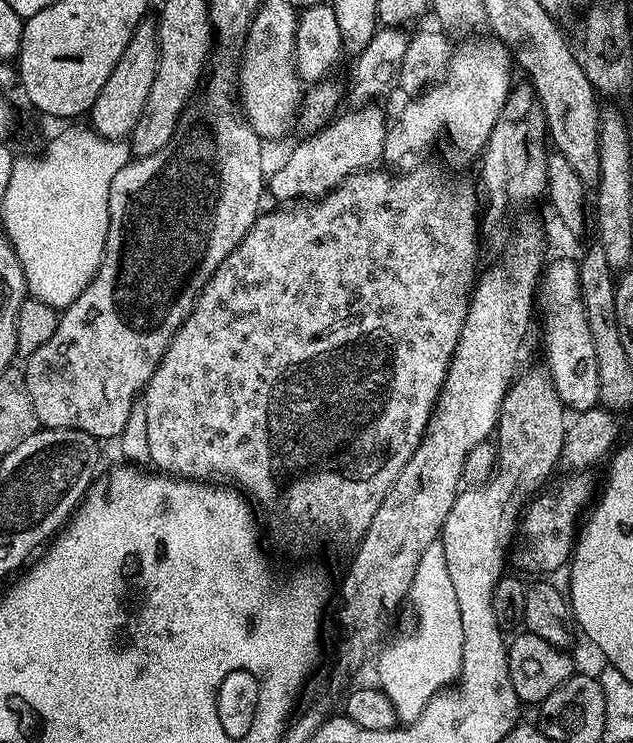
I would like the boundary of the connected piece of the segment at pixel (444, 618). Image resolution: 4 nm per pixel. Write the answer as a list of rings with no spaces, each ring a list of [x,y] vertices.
[[[431,551],[422,554],[412,578],[410,604],[412,600],[412,608],[416,611],[416,629],[402,629],[384,649],[379,649],[380,657],[376,660],[376,676],[380,679],[378,688],[393,703],[397,721],[400,722],[416,720],[418,714],[422,714],[426,702],[430,702],[436,692],[456,683],[462,666],[462,618],[458,614],[454,586],[450,586],[447,574],[432,572],[432,555]]]

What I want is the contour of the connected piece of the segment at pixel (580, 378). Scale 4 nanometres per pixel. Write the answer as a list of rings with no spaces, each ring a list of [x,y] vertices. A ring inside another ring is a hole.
[[[575,259],[573,260],[556,260],[547,265],[543,269],[542,279],[538,284],[538,302],[540,302],[544,308],[544,360],[546,365],[546,371],[549,376],[552,377],[552,385],[556,387],[556,393],[559,394],[560,400],[569,409],[575,410],[576,412],[585,412],[588,408],[597,407],[600,391],[598,390],[598,358],[594,358],[594,338],[590,338],[590,326],[586,326],[586,314],[584,313],[584,307],[580,301],[580,283],[578,282],[578,264]]]

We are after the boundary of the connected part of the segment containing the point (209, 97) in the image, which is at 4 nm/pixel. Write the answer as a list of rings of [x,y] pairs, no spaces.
[[[218,52],[215,53],[211,61],[210,71],[207,73],[202,87],[188,101],[184,113],[178,118],[170,142],[166,142],[166,146],[162,146],[162,150],[158,150],[154,154],[129,159],[128,164],[122,166],[122,170],[118,170],[118,174],[114,174],[114,182],[110,182],[110,198],[108,199],[108,233],[104,247],[104,262],[86,286],[86,290],[82,290],[82,294],[78,294],[78,298],[70,307],[60,312],[58,330],[54,330],[54,338],[49,338],[42,346],[38,346],[38,350],[34,350],[34,354],[30,354],[26,358],[25,364],[28,365],[23,365],[22,368],[26,390],[29,391],[34,414],[45,428],[82,430],[86,434],[95,436],[101,442],[107,442],[111,436],[112,439],[119,438],[122,434],[122,426],[126,426],[126,418],[130,418],[132,405],[137,403],[144,387],[150,382],[150,378],[154,374],[162,354],[170,346],[174,334],[180,329],[184,319],[192,313],[198,294],[204,289],[206,282],[210,282],[214,270],[218,270],[220,263],[232,253],[234,246],[238,242],[242,242],[242,238],[250,230],[256,217],[261,215],[260,195],[263,197],[266,192],[265,145],[242,115],[242,108],[238,103],[238,70],[233,64],[233,56],[231,58],[226,52]]]

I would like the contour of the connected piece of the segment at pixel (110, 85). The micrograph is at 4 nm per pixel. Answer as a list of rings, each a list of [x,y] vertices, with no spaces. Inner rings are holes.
[[[145,18],[140,21],[130,42],[126,42],[126,50],[122,50],[122,58],[118,58],[118,66],[114,66],[106,86],[102,86],[98,98],[92,104],[90,127],[107,140],[131,137],[134,126],[138,126],[138,118],[142,118],[146,98],[150,98],[150,86],[154,86],[154,74],[158,70],[156,24],[150,20]]]

